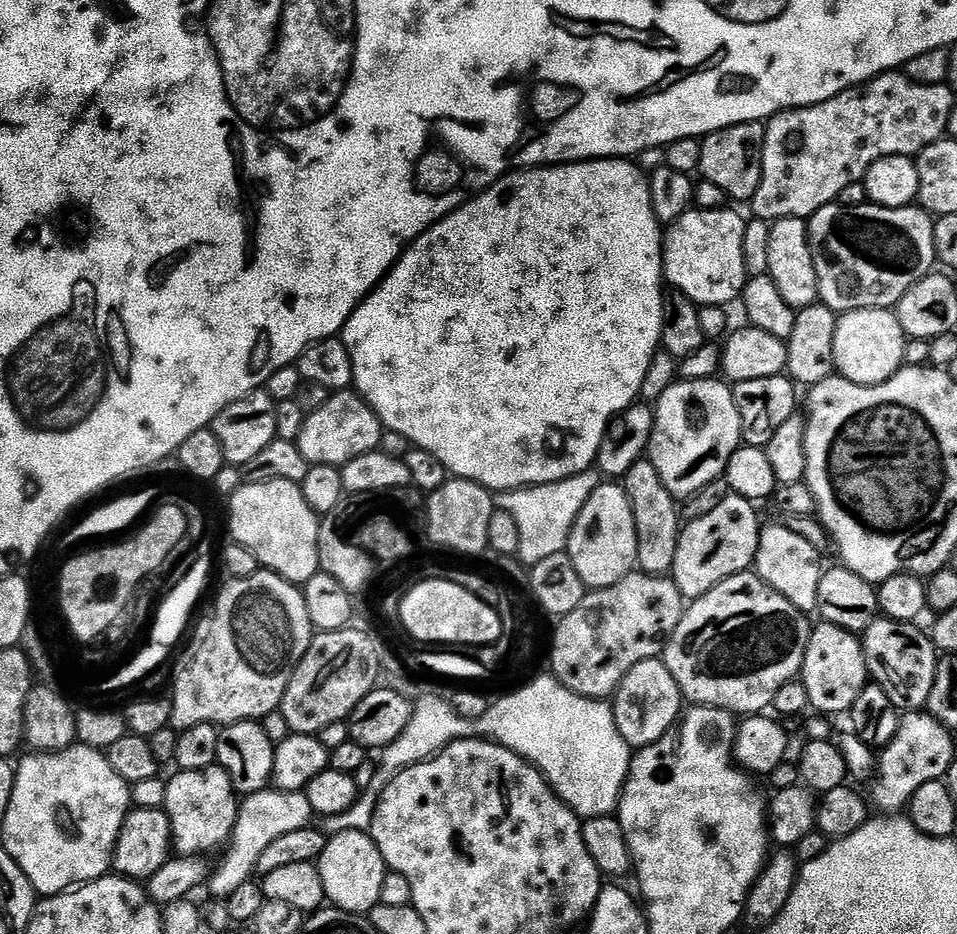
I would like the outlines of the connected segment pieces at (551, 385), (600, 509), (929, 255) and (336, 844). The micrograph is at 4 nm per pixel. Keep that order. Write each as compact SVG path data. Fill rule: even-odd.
M624 158L578 160L570 164L512 170L491 183L485 192L454 209L449 216L448 213L441 215L400 253L392 271L352 311L352 317L343 326L342 339L352 359L355 391L375 410L387 431L402 434L409 445L434 454L453 477L472 480L499 494L533 484L558 482L589 471L596 463L608 425L640 396L650 362L661 347L664 335L665 233L652 205L649 177L643 176ZM612 228L628 228L628 240L619 240ZM559 432L564 432L565 456L548 452L548 443Z
M601 482L594 494L590 494L574 522L572 533L568 535L566 554L588 590L613 588L637 567L636 512L632 509L631 498L624 492L623 483Z
M833 202L807 217L806 227L808 249L812 252L812 264L816 268L816 291L823 304L837 314L859 312L861 308L895 309L906 290L929 275L937 263L936 226L933 217L919 206L880 208L867 202L854 208L843 208Z
M340 830L337 836L329 835L322 854L320 855L318 867L320 869L320 877L322 878L322 886L324 887L324 895L327 903L331 905L333 909L345 914L351 914L351 912L367 914L380 903L386 865L382 854L378 850L378 846L372 841L371 835L369 835L367 831Z

